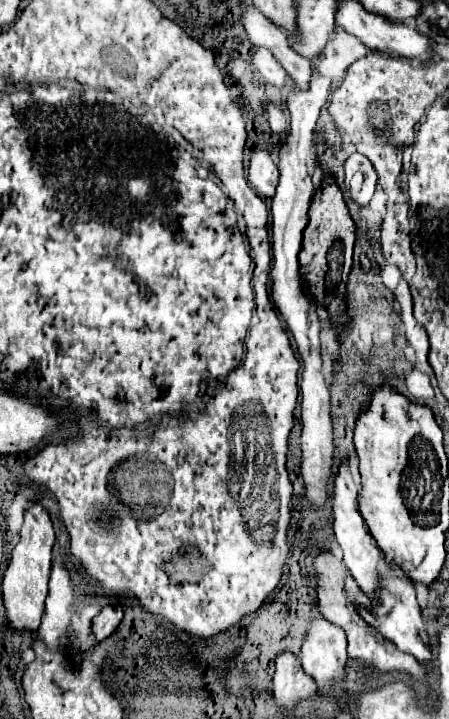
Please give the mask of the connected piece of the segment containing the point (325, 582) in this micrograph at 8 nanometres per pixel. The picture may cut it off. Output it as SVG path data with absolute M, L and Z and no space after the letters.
M322 550L316 556L316 560L314 560L314 568L316 568L316 574L318 574L320 612L322 612L322 616L328 622L332 622L334 626L340 626L346 632L350 658L360 660L360 662L376 668L380 674L386 674L386 672L406 672L406 668L418 668L418 662L410 654L400 652L392 640L384 638L372 624L368 624L362 618L358 606L368 608L368 598L364 598L364 594L360 594L360 588L356 586L354 578L346 572L340 554L330 552L330 550Z

